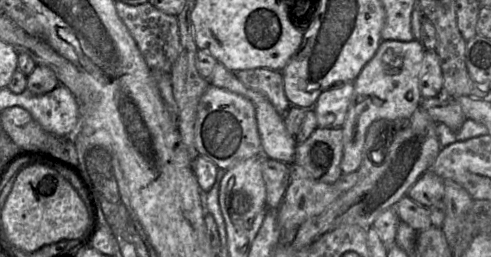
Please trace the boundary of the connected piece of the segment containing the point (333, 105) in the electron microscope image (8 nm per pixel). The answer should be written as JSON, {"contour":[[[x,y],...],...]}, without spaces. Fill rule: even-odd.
{"contour":[[[354,82],[335,85],[320,94],[313,108],[305,109],[315,112],[318,128],[342,127],[353,92]]]}

